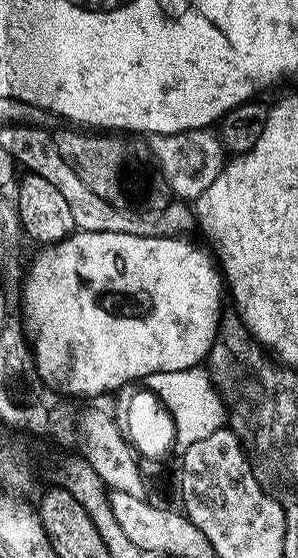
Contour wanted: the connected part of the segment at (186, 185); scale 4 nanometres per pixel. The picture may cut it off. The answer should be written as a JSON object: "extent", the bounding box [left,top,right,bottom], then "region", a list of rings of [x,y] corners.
{"extent":[146,127,226,201],"region":[[[206,127],[169,135],[150,135],[147,136],[146,146],[156,160],[169,192],[180,201],[194,201],[202,197],[202,193],[214,185],[226,162],[223,141],[215,130]]]}

